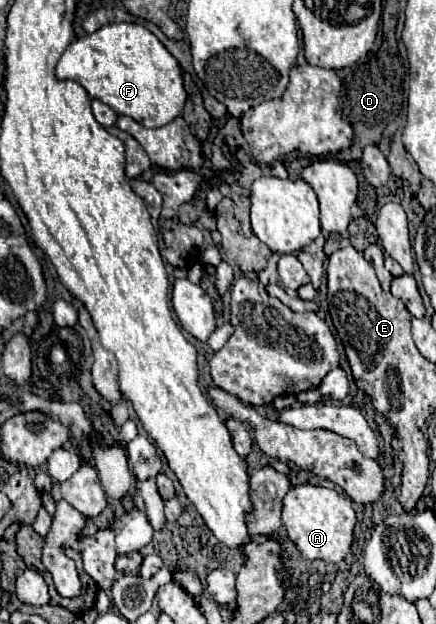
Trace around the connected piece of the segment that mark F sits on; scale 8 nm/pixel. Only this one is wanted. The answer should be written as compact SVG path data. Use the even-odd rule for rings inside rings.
M109 23L93 35L73 41L57 63L57 79L81 83L93 99L101 99L117 115L127 115L145 127L171 123L187 101L177 59L151 31L135 23Z

